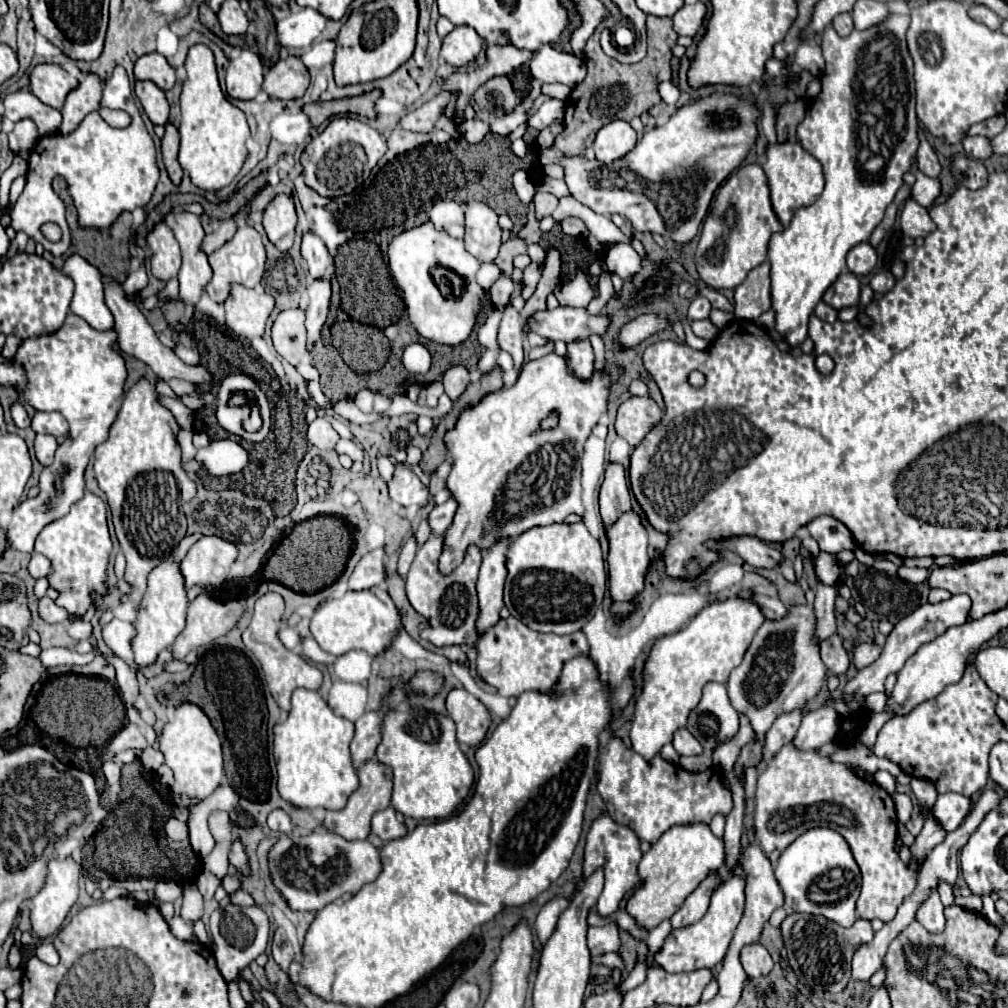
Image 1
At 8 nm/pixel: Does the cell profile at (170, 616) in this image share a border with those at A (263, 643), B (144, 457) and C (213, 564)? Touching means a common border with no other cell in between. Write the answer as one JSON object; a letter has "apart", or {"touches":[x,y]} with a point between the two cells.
{"A":"apart","B":{"touches":[147,578]},"C":{"touches":[183,577]}}

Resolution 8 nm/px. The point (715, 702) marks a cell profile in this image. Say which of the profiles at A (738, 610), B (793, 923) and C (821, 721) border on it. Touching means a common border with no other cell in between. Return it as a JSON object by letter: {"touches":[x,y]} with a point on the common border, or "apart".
{"A":{"touches":[700,697]},"B":"apart","C":"apart"}

